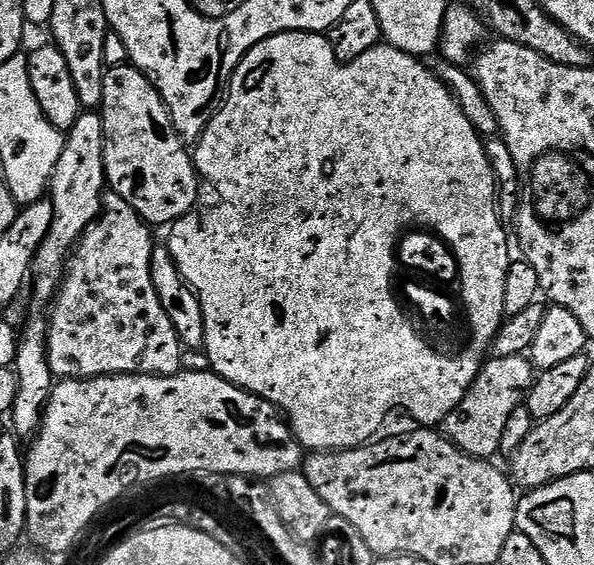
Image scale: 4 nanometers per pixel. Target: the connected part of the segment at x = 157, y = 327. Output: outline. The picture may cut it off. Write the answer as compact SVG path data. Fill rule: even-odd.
M117 199L115 203L109 203L106 210L101 211L99 220L81 236L69 259L64 282L51 305L48 365L53 377L88 380L92 376L172 376L181 371L180 339L166 310L162 310L162 302L158 302L158 290L154 290L153 229L127 202Z

